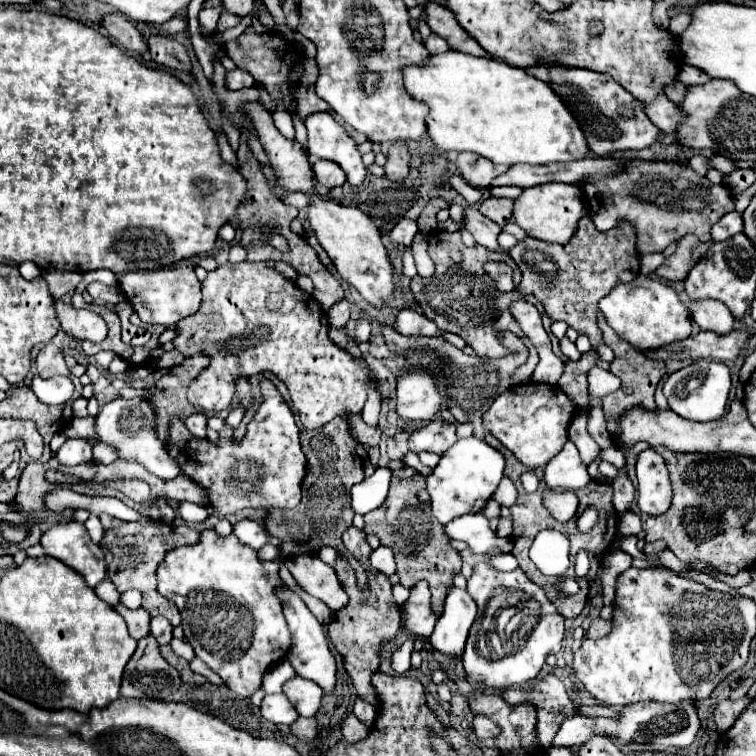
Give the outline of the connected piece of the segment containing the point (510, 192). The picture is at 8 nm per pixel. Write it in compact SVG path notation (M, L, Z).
M502 186L502 188L488 188L488 196L496 196L496 198L516 198L518 194L522 194L522 188L518 186Z

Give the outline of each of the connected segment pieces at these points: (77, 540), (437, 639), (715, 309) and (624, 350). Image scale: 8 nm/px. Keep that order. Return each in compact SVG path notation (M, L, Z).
M78 522L54 524L42 534L42 548L48 556L58 558L86 580L88 586L96 586L106 578L106 566L102 550L90 542L86 528Z
M452 586L444 602L444 614L438 618L434 634L430 636L432 646L448 658L460 658L474 618L476 602L466 590Z
M692 302L690 304L692 320L714 334L726 336L734 330L734 316L722 302Z
M598 310L598 326L602 330L602 336L604 336L604 342L614 350L614 360L610 362L610 372L616 374L620 380L622 380L622 386L618 392L610 394L604 398L602 402L602 408L604 408L604 414L606 414L606 424L608 424L608 432L612 438L616 438L619 428L619 419L632 408L644 408L648 412L656 412L656 402L654 402L654 390L656 390L656 384L658 380L664 376L666 372L666 366L664 362L660 360L648 360L642 356L642 352L634 350L628 342L622 342L618 338L618 334L614 334L614 330L606 324L604 316L600 314Z

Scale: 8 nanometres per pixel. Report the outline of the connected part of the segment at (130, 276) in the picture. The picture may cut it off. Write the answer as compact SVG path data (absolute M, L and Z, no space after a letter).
M174 264L152 272L128 272L120 276L120 288L140 320L146 324L174 326L178 320L196 314L202 302L200 282L196 280L192 264Z

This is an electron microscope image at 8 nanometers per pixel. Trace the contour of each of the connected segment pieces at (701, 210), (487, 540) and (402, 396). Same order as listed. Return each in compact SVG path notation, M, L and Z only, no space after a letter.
M630 160L626 162L624 170L614 176L608 176L602 180L588 178L588 182L584 184L584 194L590 208L590 218L598 230L610 230L620 220L630 220L634 224L638 234L636 244L640 254L662 252L668 244L680 240L686 234L696 234L702 242L710 242L710 228L724 214L734 210L734 198L728 188L724 188L722 184L710 182L706 176L696 174L688 164L666 162L666 160Z
M466 514L462 518L454 518L450 526L444 526L448 538L462 540L476 554L488 554L498 546L498 536L490 530L486 516L482 514Z
M424 368L402 372L398 376L396 396L396 410L404 420L430 422L440 414L442 404L446 404L446 396L438 392L436 378Z

